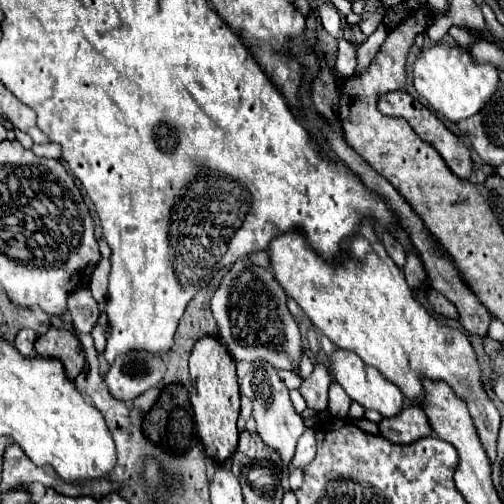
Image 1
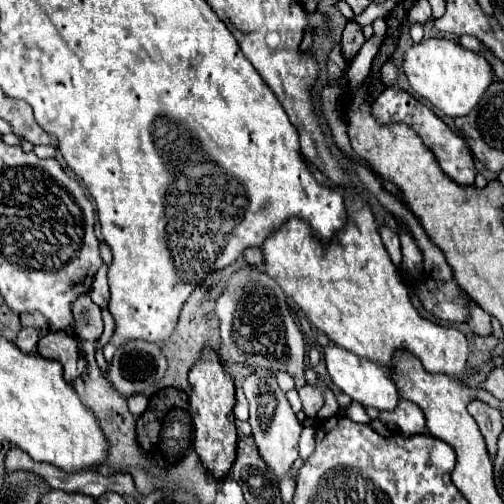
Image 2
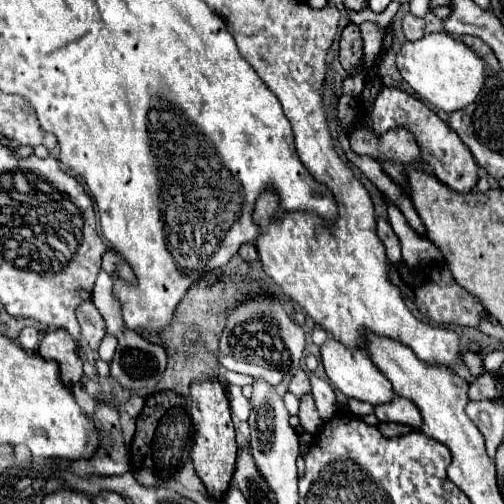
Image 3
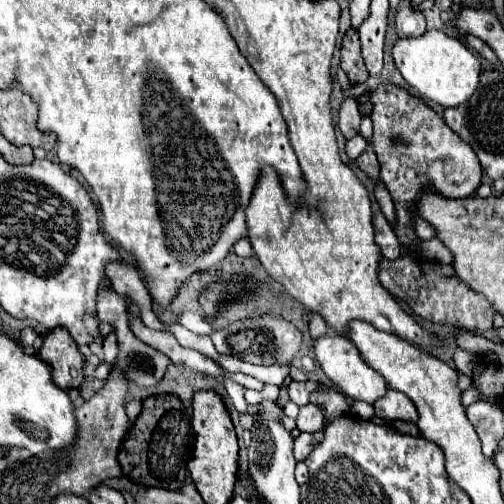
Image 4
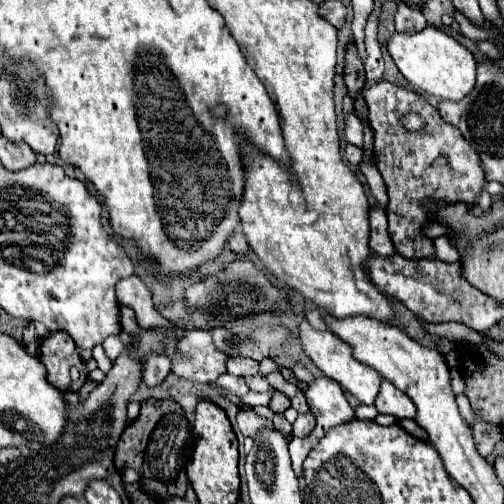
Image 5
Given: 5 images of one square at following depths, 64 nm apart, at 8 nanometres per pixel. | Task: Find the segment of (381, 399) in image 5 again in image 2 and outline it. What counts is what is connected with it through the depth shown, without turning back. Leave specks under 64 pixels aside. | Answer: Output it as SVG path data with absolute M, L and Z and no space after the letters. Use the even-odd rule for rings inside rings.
M400 398L392 412L388 412L388 410L380 412L380 420L388 428L396 430L400 436L412 436L412 434L426 432L426 420L424 420L422 410L406 398Z

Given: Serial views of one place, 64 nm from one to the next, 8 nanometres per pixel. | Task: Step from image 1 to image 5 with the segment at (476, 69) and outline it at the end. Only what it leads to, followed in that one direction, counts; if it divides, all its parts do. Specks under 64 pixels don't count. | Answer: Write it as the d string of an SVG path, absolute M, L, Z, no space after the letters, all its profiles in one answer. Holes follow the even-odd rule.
M426 26L420 32L394 32L388 38L388 52L402 76L416 90L432 94L438 100L462 100L476 84L474 56L440 28Z

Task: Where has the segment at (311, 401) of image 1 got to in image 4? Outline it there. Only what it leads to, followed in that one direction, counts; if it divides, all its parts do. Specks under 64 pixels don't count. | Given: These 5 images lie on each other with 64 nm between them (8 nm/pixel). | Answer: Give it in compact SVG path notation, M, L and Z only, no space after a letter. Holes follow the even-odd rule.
M308 404L306 408L300 408L300 414L296 418L296 430L300 432L316 432L322 428L322 412Z

